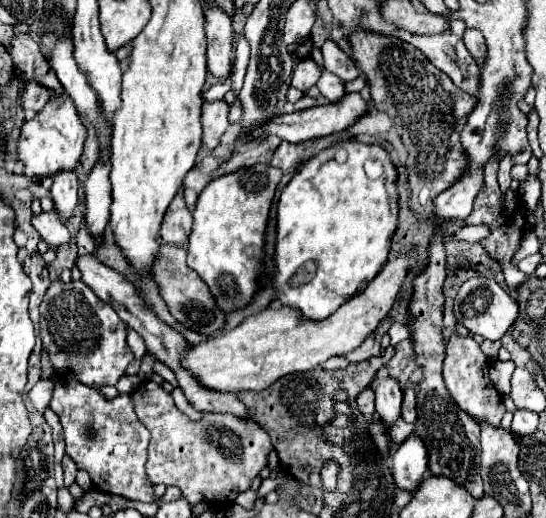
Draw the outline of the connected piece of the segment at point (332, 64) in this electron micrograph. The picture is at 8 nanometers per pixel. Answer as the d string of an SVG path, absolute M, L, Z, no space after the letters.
M332 39L324 41L320 51L322 51L322 57L324 57L324 69L338 75L344 83L348 83L348 81L352 81L360 75L356 63Z

